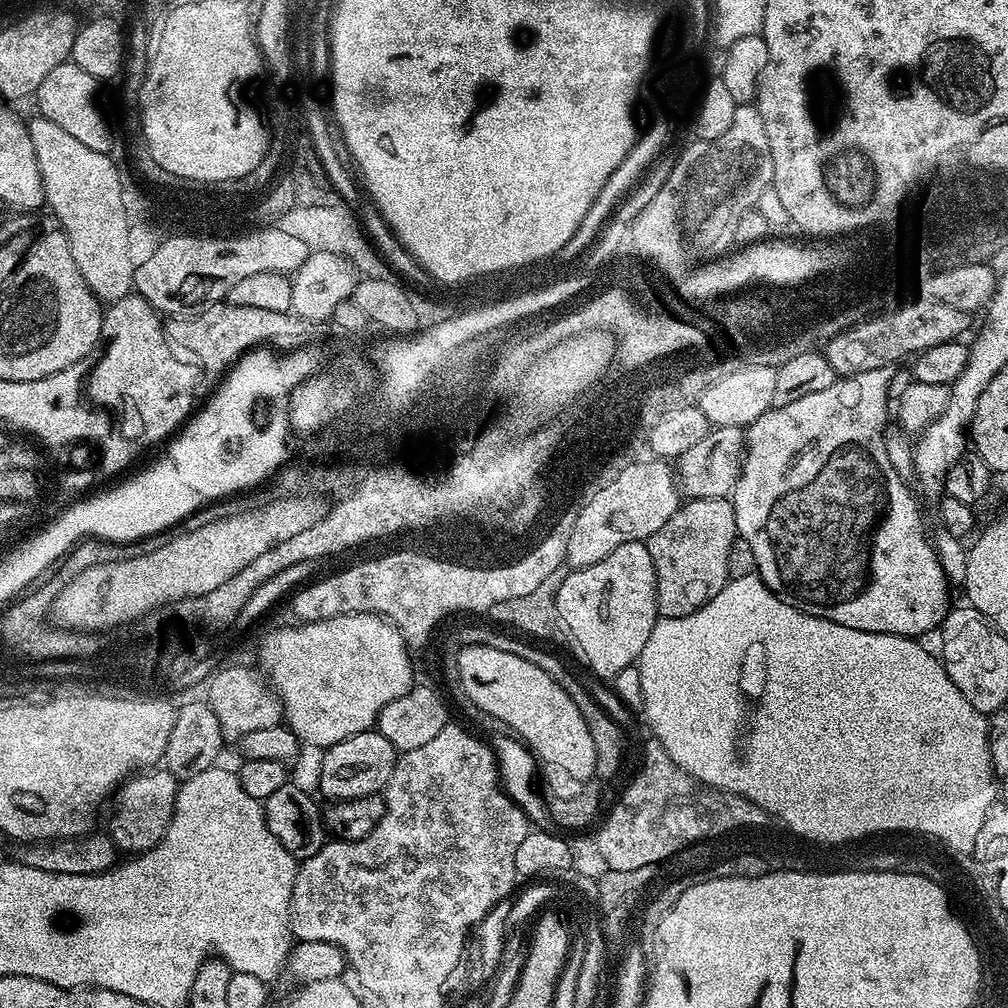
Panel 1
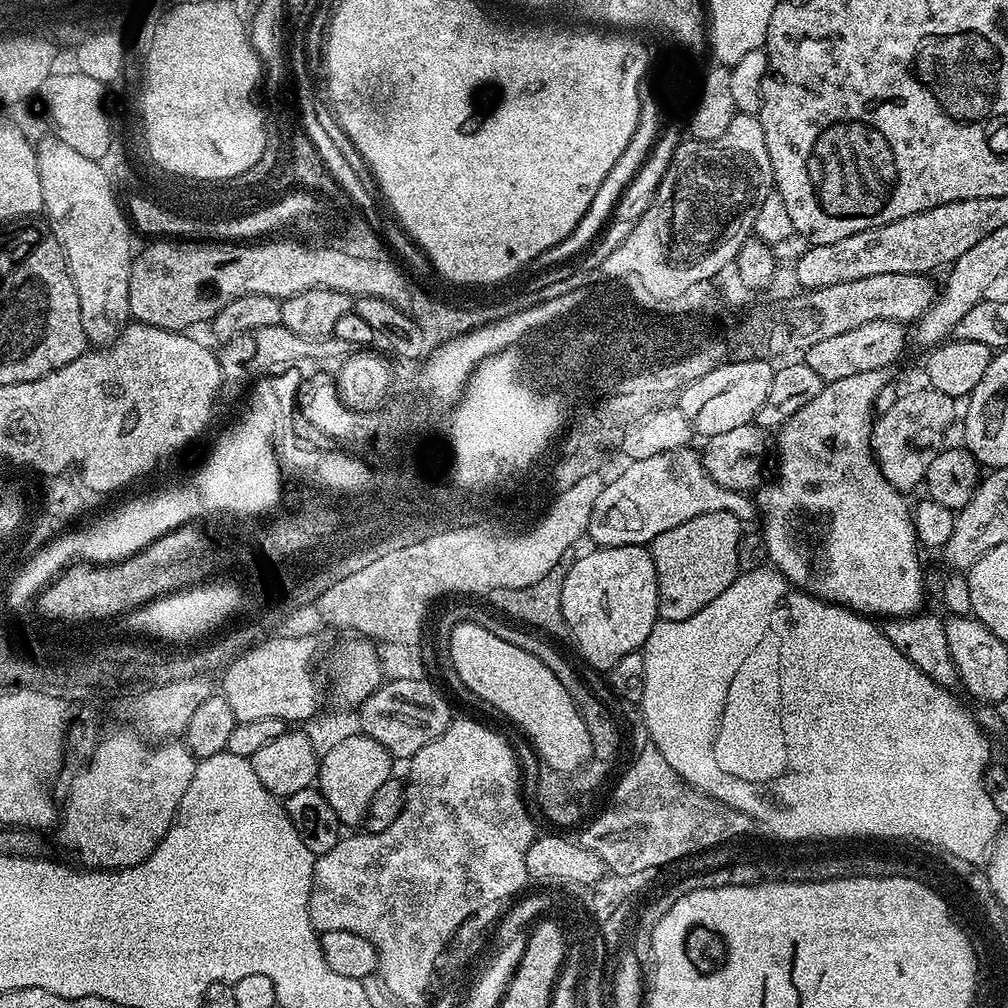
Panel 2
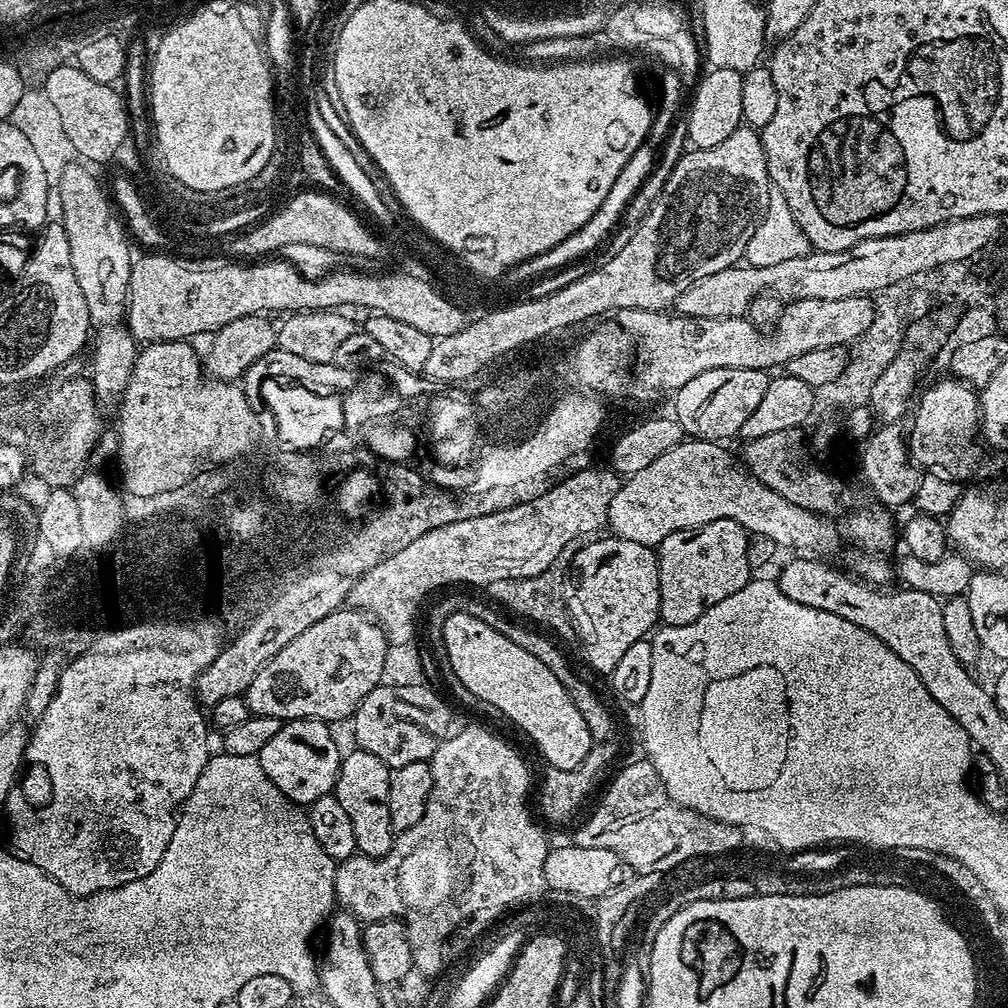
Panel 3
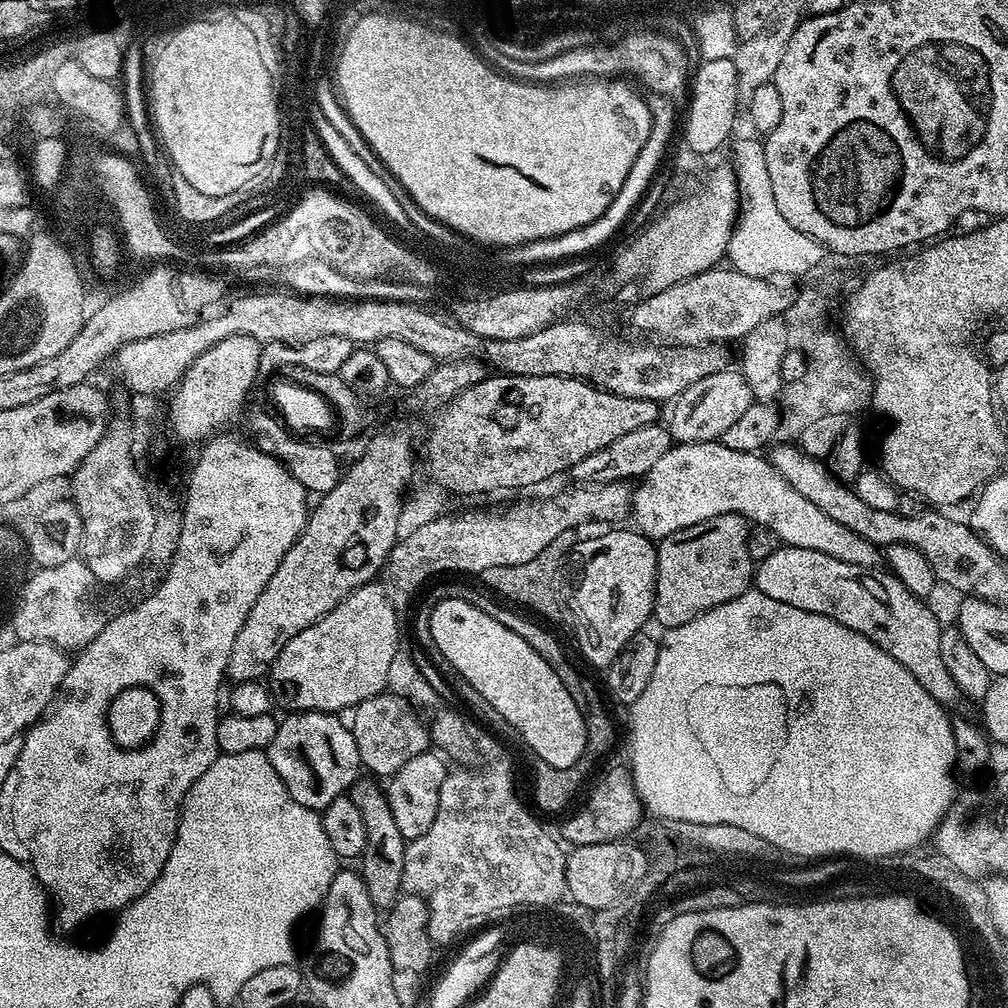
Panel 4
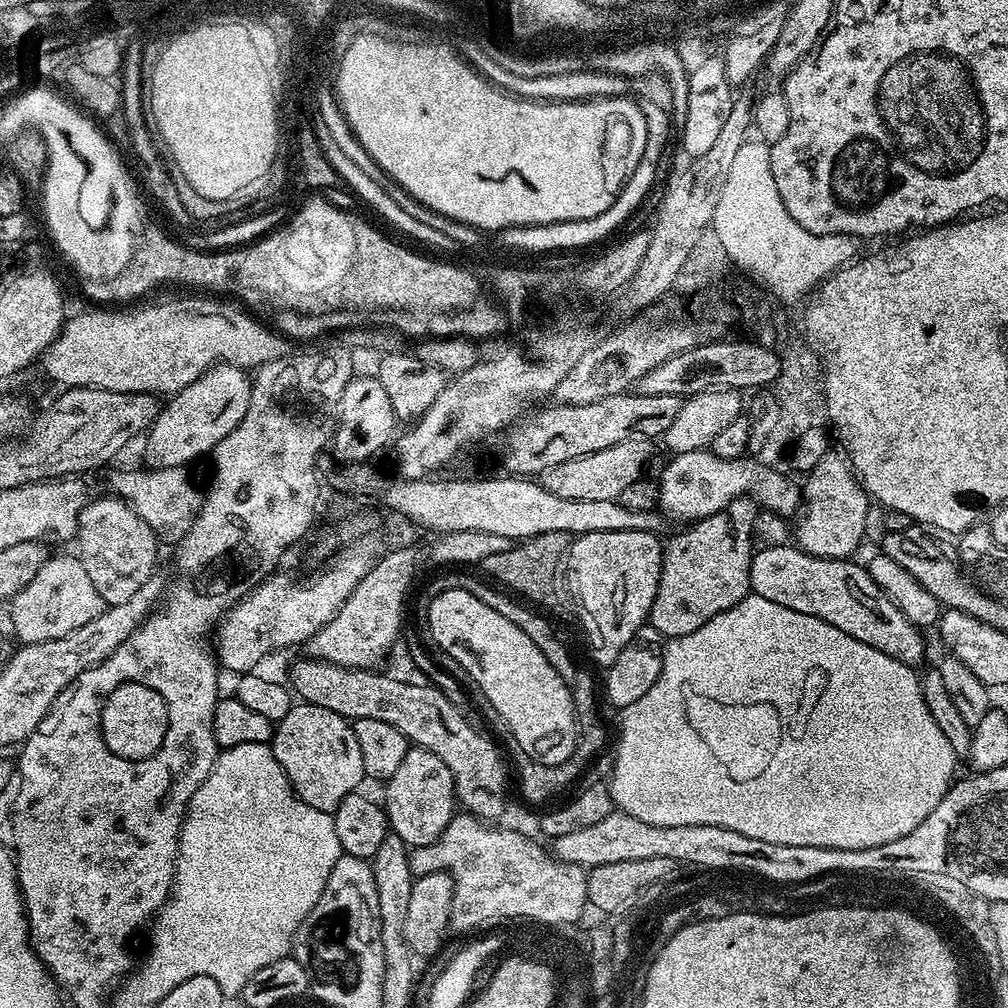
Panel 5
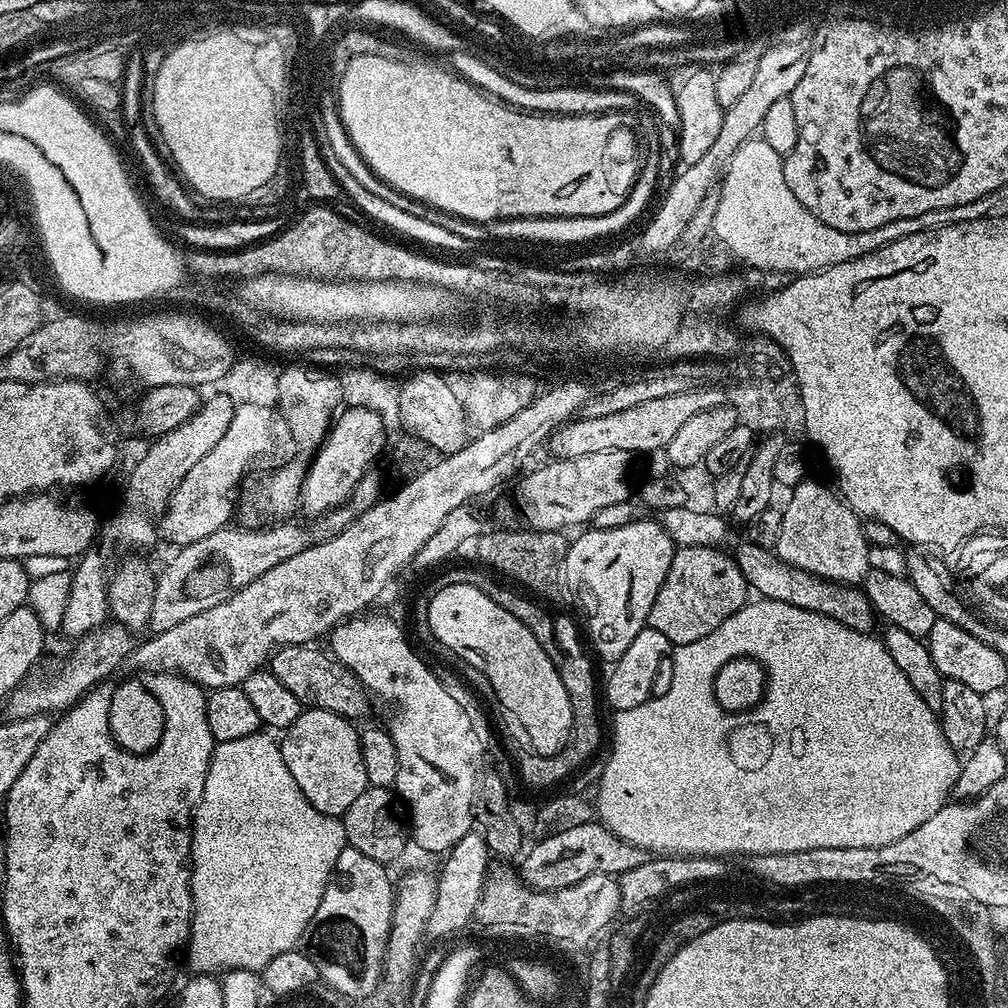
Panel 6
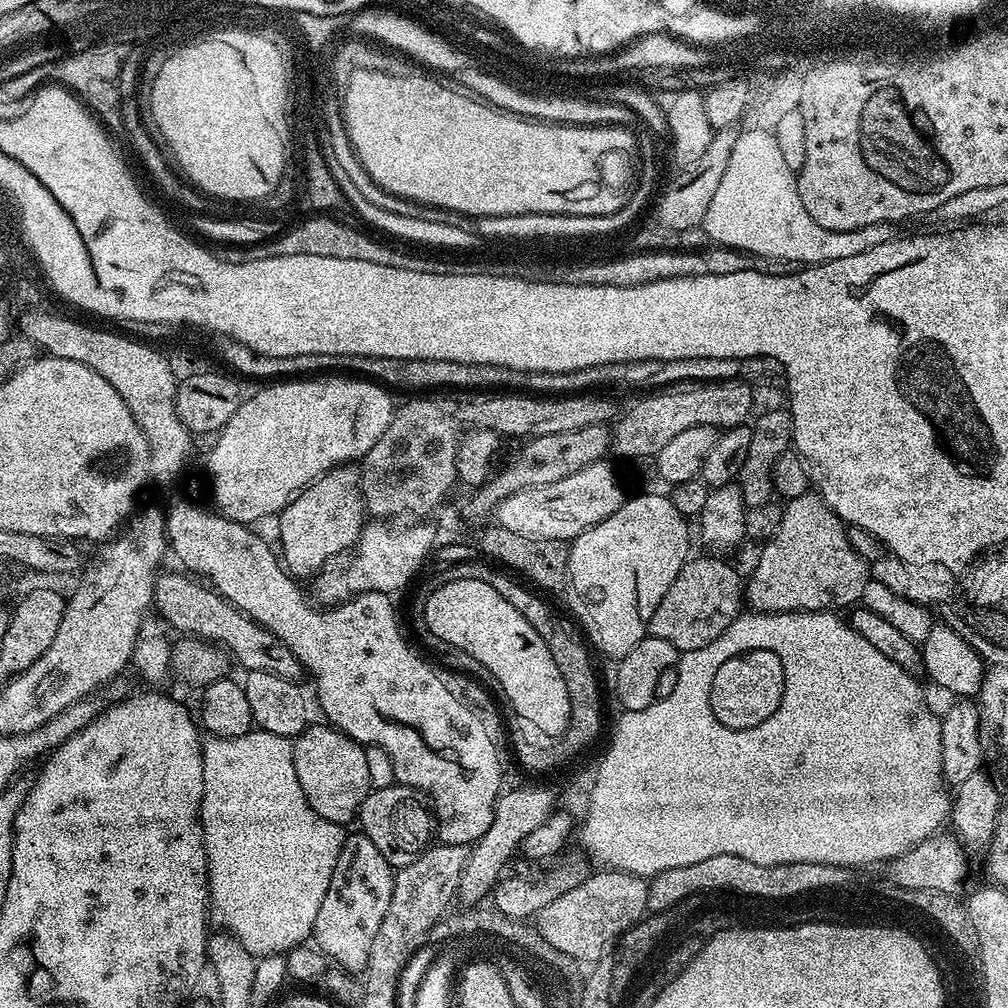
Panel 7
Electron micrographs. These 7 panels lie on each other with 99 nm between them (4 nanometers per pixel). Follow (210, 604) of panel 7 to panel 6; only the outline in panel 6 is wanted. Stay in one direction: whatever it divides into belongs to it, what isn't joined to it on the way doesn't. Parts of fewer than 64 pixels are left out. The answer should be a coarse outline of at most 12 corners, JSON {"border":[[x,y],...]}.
{"border":[[287,644],[270,670],[304,708],[353,722],[370,693],[320,646]]}

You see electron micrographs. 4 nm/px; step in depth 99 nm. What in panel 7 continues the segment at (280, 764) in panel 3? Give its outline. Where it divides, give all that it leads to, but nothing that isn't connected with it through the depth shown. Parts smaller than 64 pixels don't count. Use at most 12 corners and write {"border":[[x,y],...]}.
{"border":[[327,722],[295,737],[315,812],[348,826],[372,788],[365,745]]}

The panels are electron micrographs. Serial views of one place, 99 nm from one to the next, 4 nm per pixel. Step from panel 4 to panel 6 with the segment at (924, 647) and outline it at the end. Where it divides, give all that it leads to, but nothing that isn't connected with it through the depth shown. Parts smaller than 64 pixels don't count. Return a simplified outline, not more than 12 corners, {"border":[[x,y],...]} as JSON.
{"border":[[751,542],[734,549],[749,589],[872,632],[863,587],[836,584]]}

